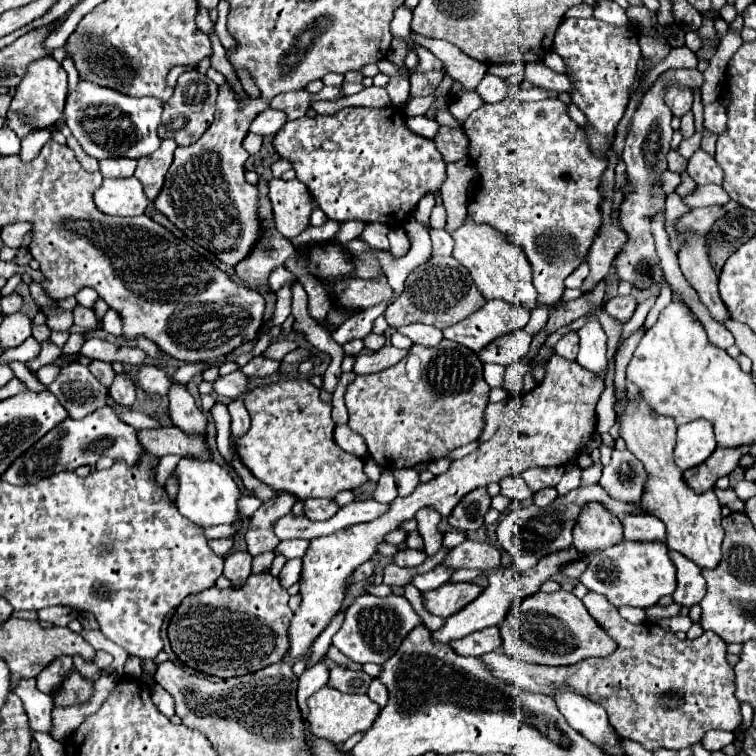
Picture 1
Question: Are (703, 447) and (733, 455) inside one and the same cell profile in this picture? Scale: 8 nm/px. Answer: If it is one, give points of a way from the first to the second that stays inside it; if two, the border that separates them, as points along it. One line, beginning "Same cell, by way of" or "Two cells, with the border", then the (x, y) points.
Two cells, with the border (684, 471), (688, 470), (688, 468), (695, 468), (698, 464), (703, 464), (714, 453), (719, 443)

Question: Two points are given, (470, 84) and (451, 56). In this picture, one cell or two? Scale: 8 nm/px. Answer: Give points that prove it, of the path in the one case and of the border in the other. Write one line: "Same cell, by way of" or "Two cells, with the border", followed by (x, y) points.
Same cell, by way of (463, 68)

